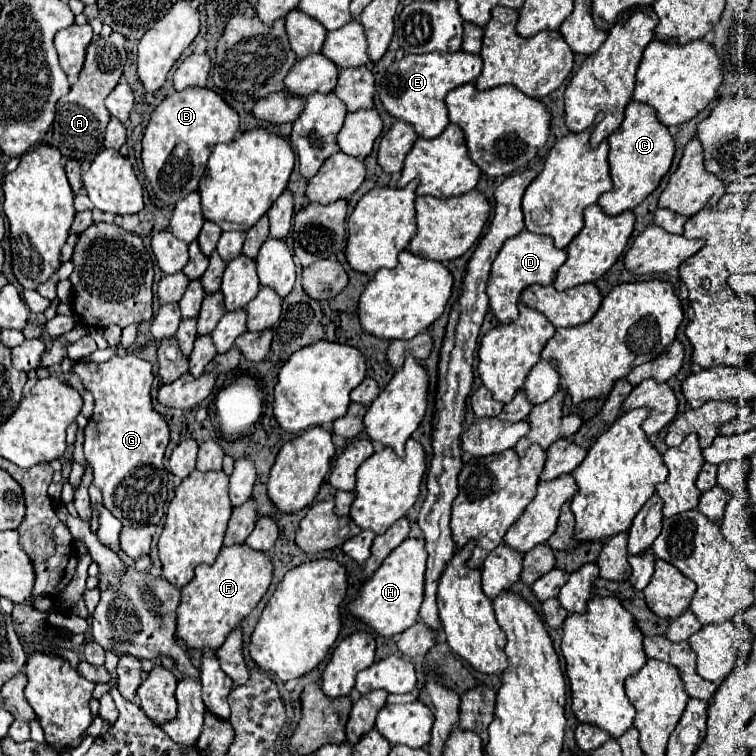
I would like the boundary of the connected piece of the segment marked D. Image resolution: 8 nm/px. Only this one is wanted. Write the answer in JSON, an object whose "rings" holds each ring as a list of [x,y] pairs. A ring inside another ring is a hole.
{"rings":[[[523,230],[515,238],[507,240],[493,262],[491,276],[487,282],[489,306],[491,306],[493,316],[499,320],[499,324],[509,324],[519,316],[517,302],[519,302],[521,292],[527,286],[553,284],[553,278],[563,262],[565,262],[565,250],[555,248],[553,240],[549,236],[539,236],[539,234],[531,234],[529,230]]]}

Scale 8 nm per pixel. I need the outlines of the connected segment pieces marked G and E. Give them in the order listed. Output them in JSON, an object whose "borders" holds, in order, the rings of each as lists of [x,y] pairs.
{"borders":[[[[111,356],[107,362],[75,364],[75,374],[95,396],[91,422],[85,426],[85,458],[93,466],[93,484],[103,494],[103,506],[123,526],[159,524],[167,504],[167,470],[163,466],[169,426],[151,404],[153,366],[139,356]]],[[[431,52],[431,54],[419,54],[419,56],[403,56],[401,60],[395,60],[385,76],[381,78],[377,86],[379,100],[383,102],[385,110],[395,118],[411,124],[419,138],[437,138],[449,124],[445,96],[453,88],[459,88],[463,84],[475,82],[475,78],[481,74],[483,62],[479,54],[465,54],[459,52]]]]}

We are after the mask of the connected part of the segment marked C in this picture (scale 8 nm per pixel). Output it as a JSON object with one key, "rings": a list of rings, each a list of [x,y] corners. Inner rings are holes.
{"rings":[[[629,102],[625,110],[625,120],[609,138],[609,172],[613,180],[613,188],[605,192],[597,204],[607,216],[617,216],[627,210],[639,206],[661,182],[661,178],[669,172],[671,160],[675,154],[673,136],[665,126],[659,126],[657,118],[653,118],[653,110],[647,106],[639,106],[637,102]]]}

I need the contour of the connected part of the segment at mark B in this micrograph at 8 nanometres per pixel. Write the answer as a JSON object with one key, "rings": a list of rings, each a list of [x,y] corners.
{"rings":[[[193,88],[173,92],[151,114],[143,134],[141,162],[143,172],[153,188],[153,194],[167,206],[177,204],[187,194],[195,192],[205,172],[207,158],[215,144],[233,142],[239,132],[239,116],[229,104],[209,88]]]}

